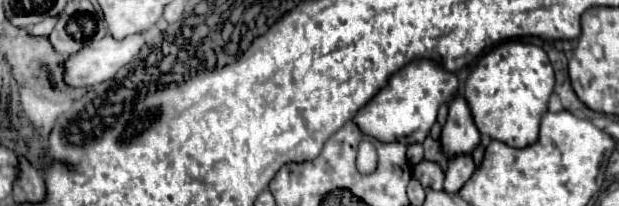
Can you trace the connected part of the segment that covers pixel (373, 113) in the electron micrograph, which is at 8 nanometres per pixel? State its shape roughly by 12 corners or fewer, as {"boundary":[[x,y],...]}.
{"boundary":[[407,63],[353,117],[377,141],[423,143],[457,77]]}

